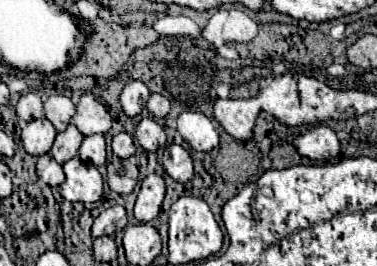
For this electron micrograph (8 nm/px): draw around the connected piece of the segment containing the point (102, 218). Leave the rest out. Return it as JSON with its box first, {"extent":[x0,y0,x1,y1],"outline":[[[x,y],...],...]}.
{"extent":[92,204,126,238],"outline":[[[116,204],[98,214],[98,218],[92,224],[92,236],[94,238],[104,236],[104,234],[112,236],[118,230],[122,230],[124,226],[126,226],[126,210],[124,210],[124,206]]]}

